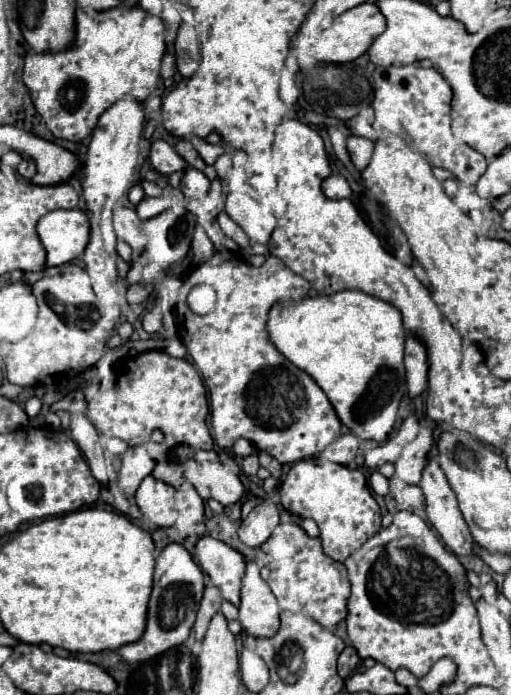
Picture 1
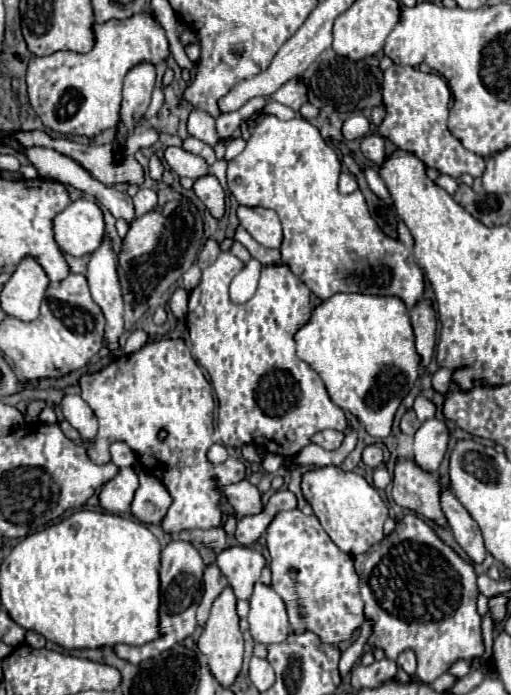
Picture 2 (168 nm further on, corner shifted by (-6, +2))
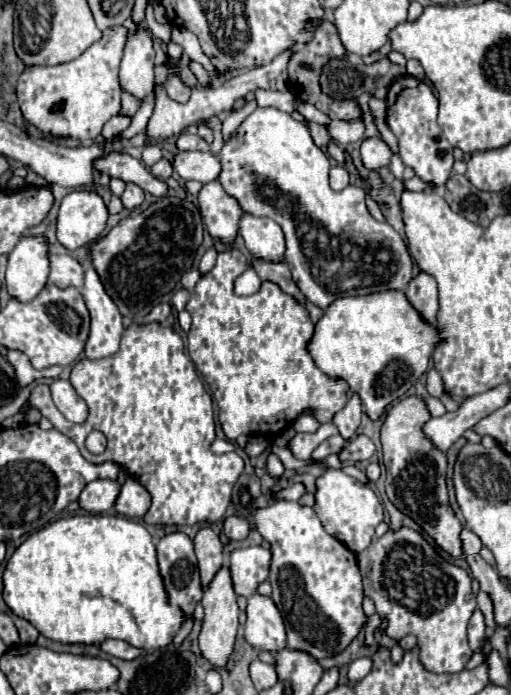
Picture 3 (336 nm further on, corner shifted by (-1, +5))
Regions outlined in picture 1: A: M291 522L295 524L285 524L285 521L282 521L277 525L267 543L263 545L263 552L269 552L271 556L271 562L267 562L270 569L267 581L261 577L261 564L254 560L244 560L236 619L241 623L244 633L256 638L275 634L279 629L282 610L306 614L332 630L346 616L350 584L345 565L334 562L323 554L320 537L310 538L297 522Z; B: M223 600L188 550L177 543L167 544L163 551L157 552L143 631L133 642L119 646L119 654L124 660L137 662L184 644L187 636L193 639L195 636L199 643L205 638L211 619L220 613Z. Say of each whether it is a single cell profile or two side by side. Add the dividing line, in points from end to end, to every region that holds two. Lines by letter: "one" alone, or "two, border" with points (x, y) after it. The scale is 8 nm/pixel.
A: two, border (266, 581), (270, 592), (282, 609)
B: two, border (207, 582), (191, 628), (191, 635)

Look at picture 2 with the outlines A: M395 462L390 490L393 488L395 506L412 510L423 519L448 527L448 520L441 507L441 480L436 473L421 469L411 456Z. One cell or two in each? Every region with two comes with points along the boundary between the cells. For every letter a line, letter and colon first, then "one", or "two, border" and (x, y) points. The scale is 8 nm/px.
A: one

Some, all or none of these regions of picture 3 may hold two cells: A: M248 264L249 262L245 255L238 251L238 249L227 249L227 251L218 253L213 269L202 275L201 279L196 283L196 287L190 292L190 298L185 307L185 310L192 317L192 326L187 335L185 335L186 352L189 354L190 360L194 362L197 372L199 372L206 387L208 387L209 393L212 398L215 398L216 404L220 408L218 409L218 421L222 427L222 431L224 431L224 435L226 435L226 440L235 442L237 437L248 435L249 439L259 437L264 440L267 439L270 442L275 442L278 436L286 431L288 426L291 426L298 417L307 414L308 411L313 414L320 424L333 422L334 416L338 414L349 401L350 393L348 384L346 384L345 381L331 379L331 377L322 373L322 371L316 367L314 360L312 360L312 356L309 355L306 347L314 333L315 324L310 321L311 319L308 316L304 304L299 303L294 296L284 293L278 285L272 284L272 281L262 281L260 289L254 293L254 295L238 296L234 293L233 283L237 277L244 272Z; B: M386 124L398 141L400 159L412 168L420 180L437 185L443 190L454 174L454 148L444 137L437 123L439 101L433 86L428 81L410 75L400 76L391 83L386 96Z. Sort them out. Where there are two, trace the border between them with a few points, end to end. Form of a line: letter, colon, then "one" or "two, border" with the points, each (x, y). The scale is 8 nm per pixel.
A: one
B: one

